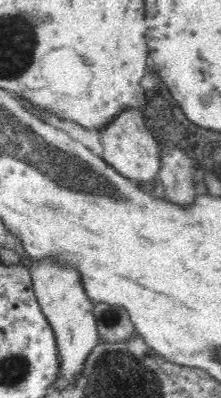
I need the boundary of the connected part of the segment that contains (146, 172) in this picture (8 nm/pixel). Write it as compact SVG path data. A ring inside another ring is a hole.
M139 108L123 109L109 124L99 129L100 141L104 148L102 159L123 176L138 181L142 187L151 190L152 183L161 168L161 145L147 129L143 113Z

